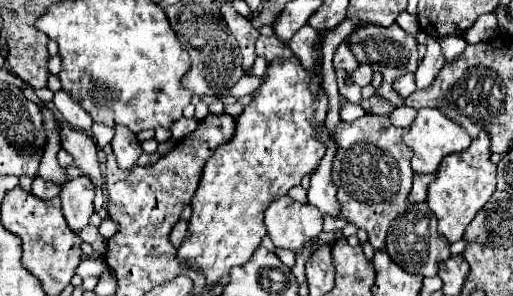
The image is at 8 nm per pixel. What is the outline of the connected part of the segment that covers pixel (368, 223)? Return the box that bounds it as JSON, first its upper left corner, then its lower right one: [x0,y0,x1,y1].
[332,114,412,250]

